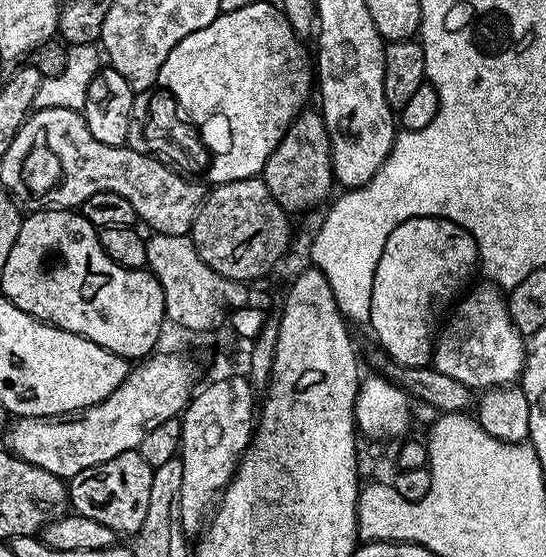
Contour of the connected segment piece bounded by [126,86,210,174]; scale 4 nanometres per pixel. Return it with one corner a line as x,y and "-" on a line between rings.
156,86
144,92
144,120
140,120
140,128
136,128
136,111
130,110
130,130
127,147
138,154
153,156
158,162
167,164
181,174
207,173
210,153
199,132
187,119
180,118
176,124
176,116
181,115
180,106
166,89

